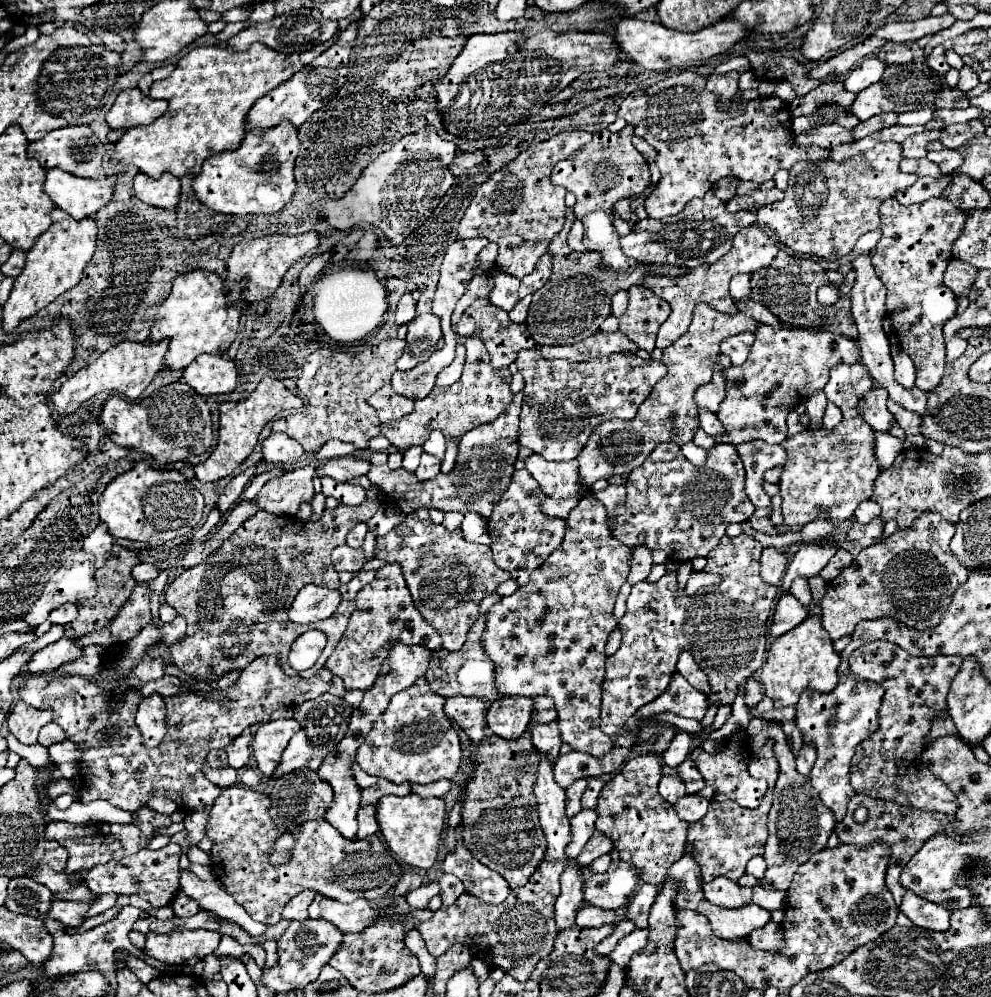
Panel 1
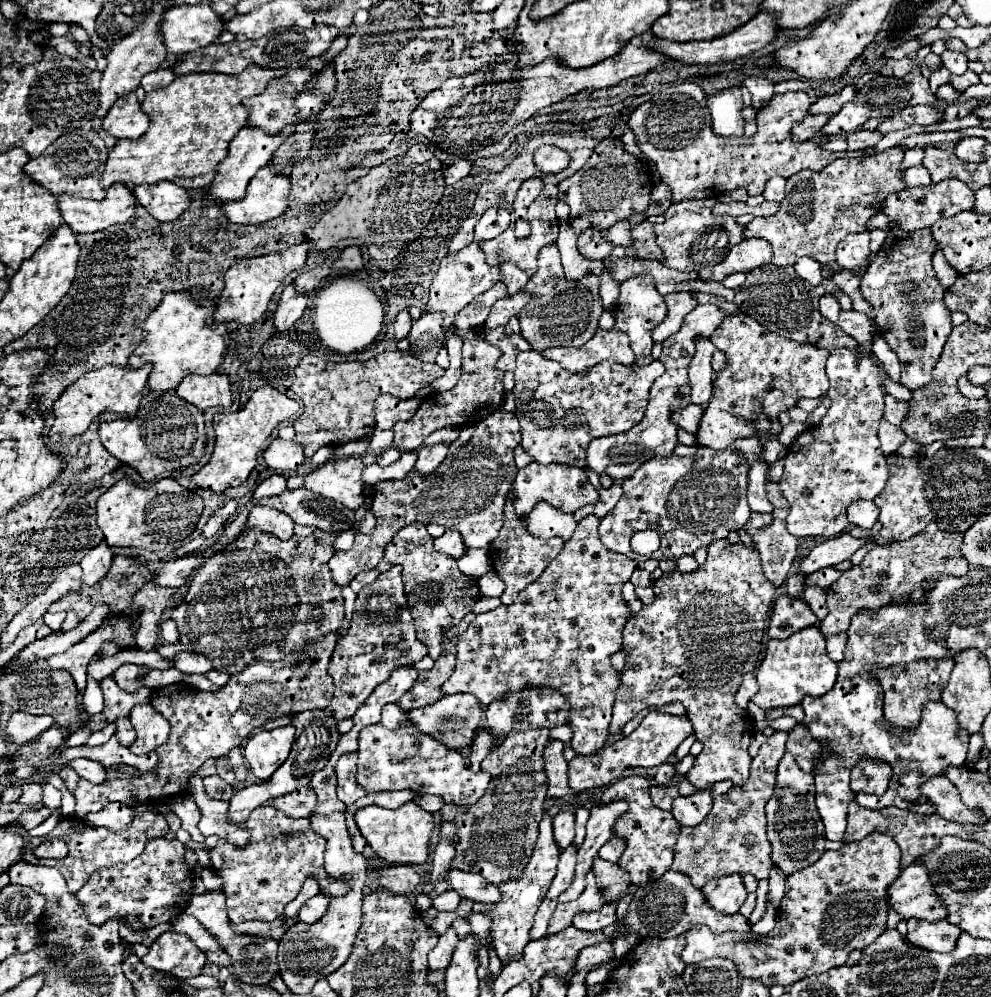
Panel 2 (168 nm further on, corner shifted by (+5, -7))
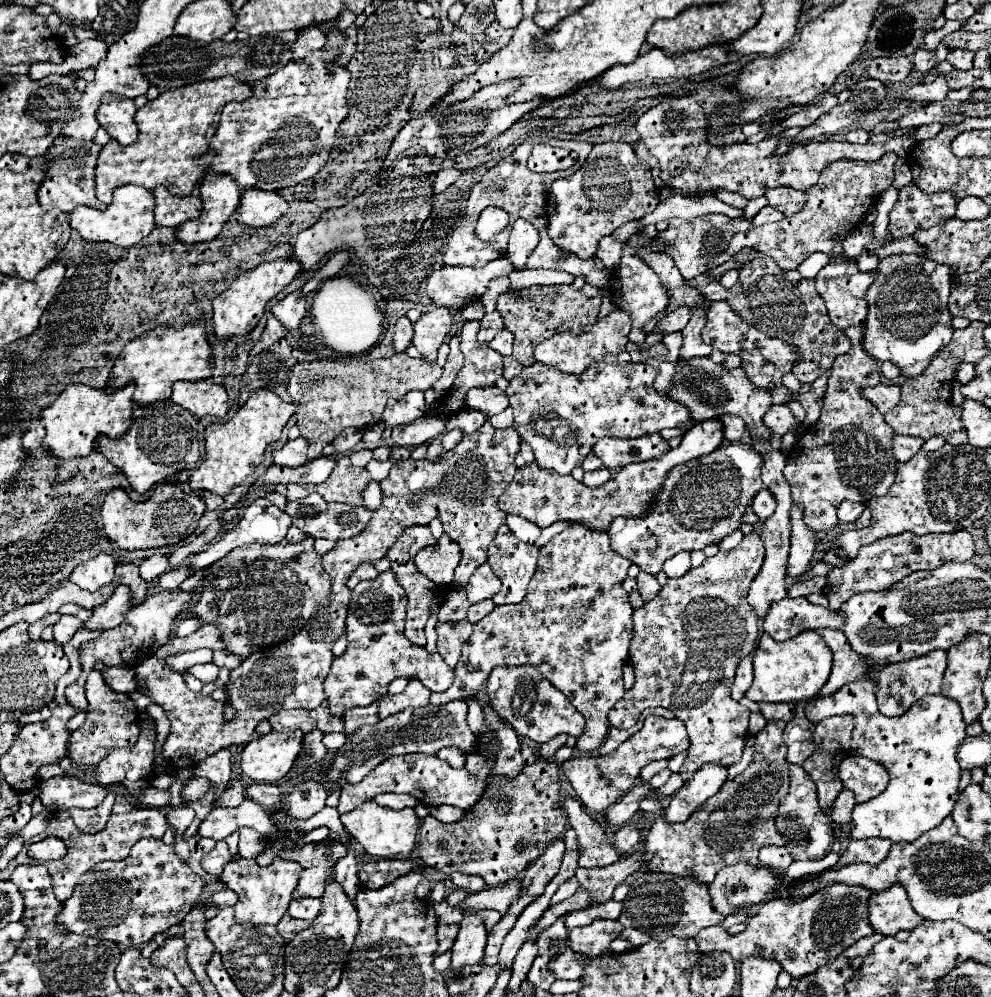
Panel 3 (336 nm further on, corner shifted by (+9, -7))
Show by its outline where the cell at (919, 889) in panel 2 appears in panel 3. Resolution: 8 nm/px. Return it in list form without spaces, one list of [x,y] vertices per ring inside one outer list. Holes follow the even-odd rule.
[[[891,886],[881,896],[871,896],[867,902],[867,918],[875,932],[895,936],[899,930],[913,930],[923,918],[911,908],[903,886]]]

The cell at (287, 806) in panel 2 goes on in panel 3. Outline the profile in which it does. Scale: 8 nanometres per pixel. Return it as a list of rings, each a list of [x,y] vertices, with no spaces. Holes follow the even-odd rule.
[[[255,782],[245,788],[245,796],[249,800],[255,800],[257,804],[261,804],[265,808],[273,808],[283,798],[279,786],[275,786],[275,784],[255,784]]]

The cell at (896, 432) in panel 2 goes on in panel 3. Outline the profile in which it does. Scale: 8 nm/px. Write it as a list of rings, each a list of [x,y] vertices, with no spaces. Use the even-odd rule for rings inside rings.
[[[895,436],[893,444],[895,444],[895,456],[897,456],[897,460],[899,462],[907,462],[907,460],[911,460],[921,450],[921,446],[925,444],[925,440],[911,438],[911,436]]]

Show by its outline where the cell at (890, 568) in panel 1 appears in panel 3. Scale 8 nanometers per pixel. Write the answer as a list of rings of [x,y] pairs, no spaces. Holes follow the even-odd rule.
[[[965,530],[951,534],[925,534],[925,536],[907,532],[907,534],[891,536],[887,540],[877,540],[871,546],[863,546],[855,560],[847,562],[841,568],[833,568],[827,574],[825,594],[829,598],[829,608],[839,610],[853,594],[859,592],[867,592],[867,590],[879,592],[891,588],[895,582],[917,570],[935,570],[947,562],[969,562],[973,558],[973,550],[975,550],[975,542],[971,534]]]

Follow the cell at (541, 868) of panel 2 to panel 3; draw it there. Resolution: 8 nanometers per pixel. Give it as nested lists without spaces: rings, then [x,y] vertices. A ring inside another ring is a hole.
[[[505,882],[501,886],[495,886],[495,888],[487,888],[483,892],[477,892],[477,894],[469,894],[467,900],[463,904],[459,904],[461,908],[465,906],[473,906],[477,910],[483,910],[483,908],[491,908],[491,910],[497,910],[499,914],[505,914],[509,910],[509,904],[511,900],[519,894],[521,890],[521,882]]]

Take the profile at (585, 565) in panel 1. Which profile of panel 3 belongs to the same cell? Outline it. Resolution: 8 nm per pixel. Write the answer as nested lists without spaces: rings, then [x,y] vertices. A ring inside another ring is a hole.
[[[571,524],[557,536],[553,536],[545,546],[539,548],[537,572],[529,582],[527,596],[523,602],[515,606],[495,606],[495,610],[475,624],[471,638],[463,644],[463,654],[459,664],[455,666],[455,682],[447,692],[433,692],[431,704],[447,704],[453,700],[461,700],[465,696],[481,694],[487,684],[487,674],[495,666],[521,666],[531,664],[539,668],[539,672],[559,688],[569,702],[585,716],[587,724],[583,734],[577,738],[579,752],[597,750],[609,732],[607,712],[611,706],[623,698],[623,666],[627,664],[629,642],[633,638],[633,608],[629,604],[629,594],[623,590],[623,580],[627,578],[627,570],[631,560],[619,556],[609,546],[609,536],[603,532],[595,532],[583,528],[581,524]]]

